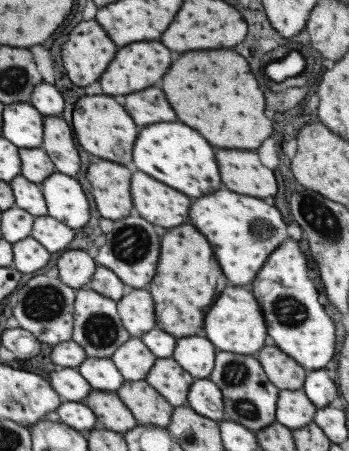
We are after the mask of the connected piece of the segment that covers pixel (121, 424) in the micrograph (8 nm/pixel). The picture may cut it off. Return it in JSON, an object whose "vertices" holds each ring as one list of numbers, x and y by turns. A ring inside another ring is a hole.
{"vertices":[[90,391,84,404,98,419,97,423,102,423,104,429,120,431,122,434,136,427,131,411,116,397,116,393]]}

